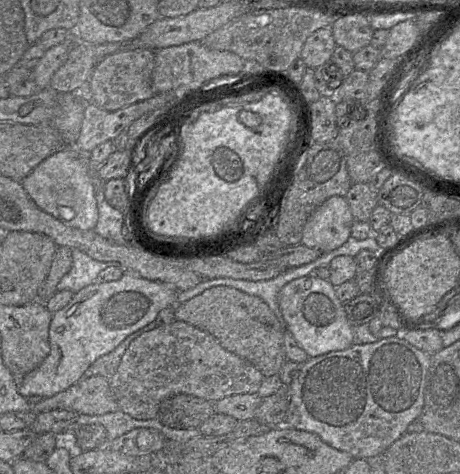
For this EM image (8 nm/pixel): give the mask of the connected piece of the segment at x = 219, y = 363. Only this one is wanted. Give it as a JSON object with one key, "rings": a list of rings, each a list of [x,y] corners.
{"rings":[[[174,320],[174,322],[171,323],[170,325],[167,325],[164,327],[158,327],[152,331],[142,334],[137,339],[135,339],[130,344],[126,352],[123,354],[121,362],[116,372],[114,373],[112,378],[109,380],[109,385],[113,392],[114,398],[118,404],[119,410],[128,414],[134,419],[148,420],[148,419],[154,419],[157,417],[160,403],[164,399],[168,398],[169,396],[173,396],[175,394],[188,394],[188,395],[192,395],[198,398],[202,398],[207,401],[216,402],[224,397],[231,396],[231,395],[255,394],[260,388],[260,385],[263,379],[264,379],[264,376],[262,375],[262,373],[257,368],[255,368],[249,361],[224,349],[220,345],[220,343],[208,332],[203,331],[186,322]]]}

